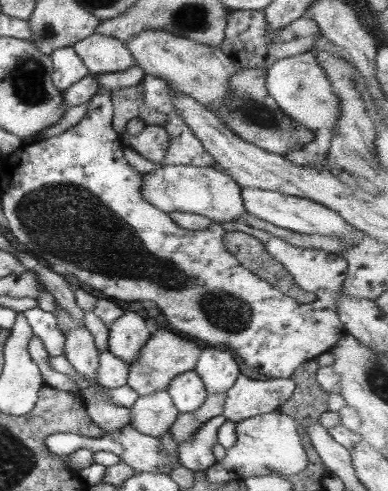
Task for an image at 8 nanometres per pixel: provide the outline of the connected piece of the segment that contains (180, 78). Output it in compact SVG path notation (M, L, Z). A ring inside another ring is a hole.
M145 30L126 41L136 65L145 73L165 80L172 89L190 95L205 106L222 104L230 96L228 79L240 70L238 61L225 55L219 47L197 43L165 30Z

